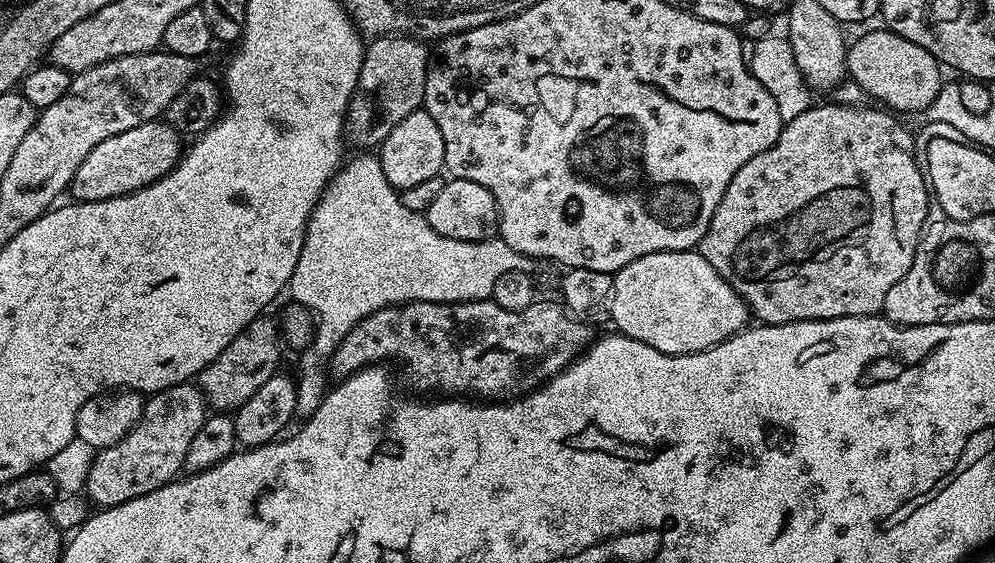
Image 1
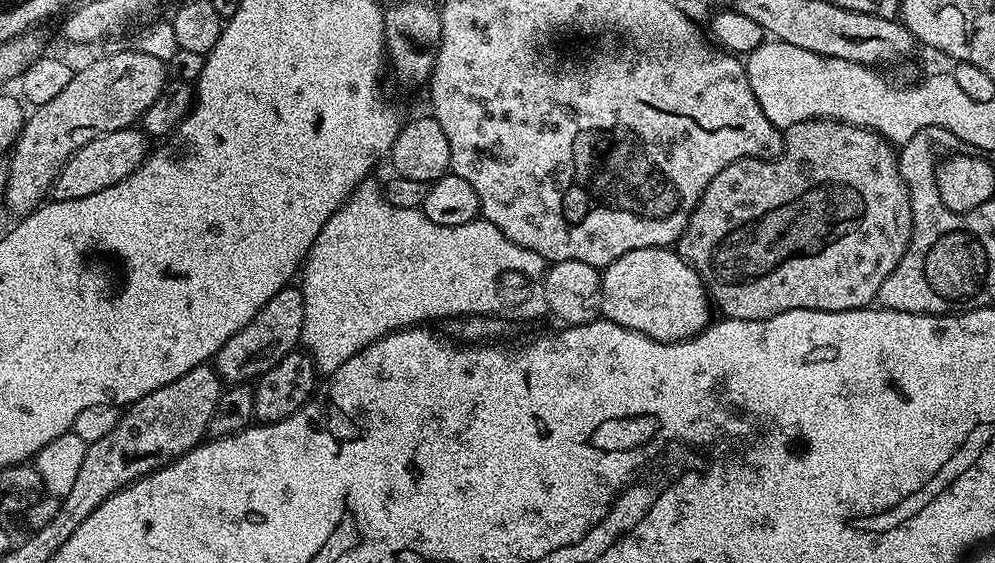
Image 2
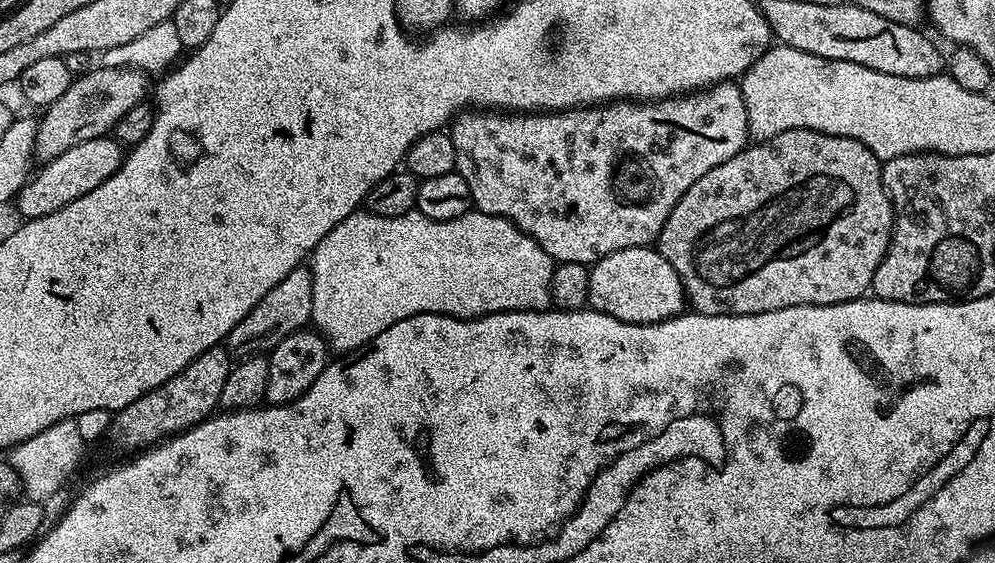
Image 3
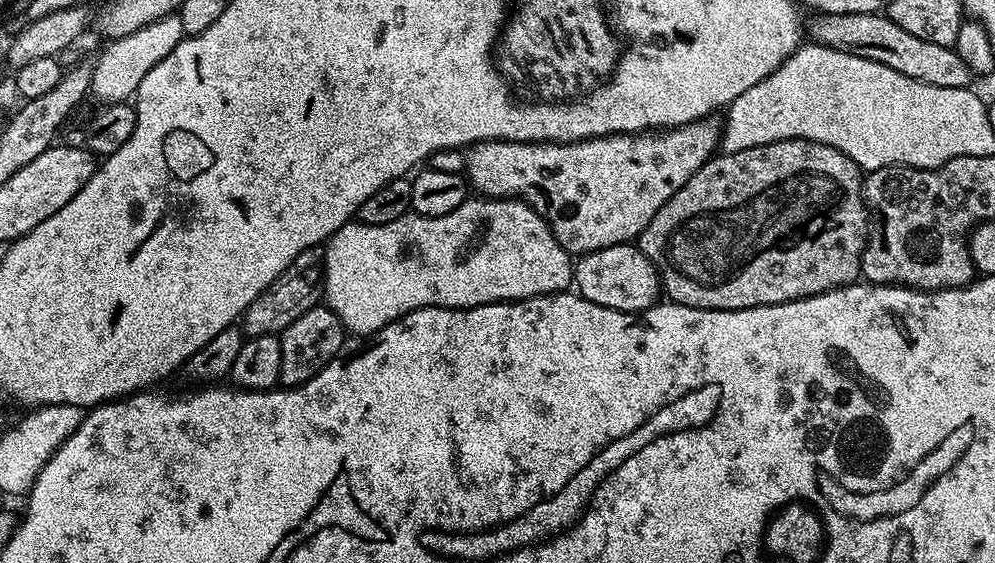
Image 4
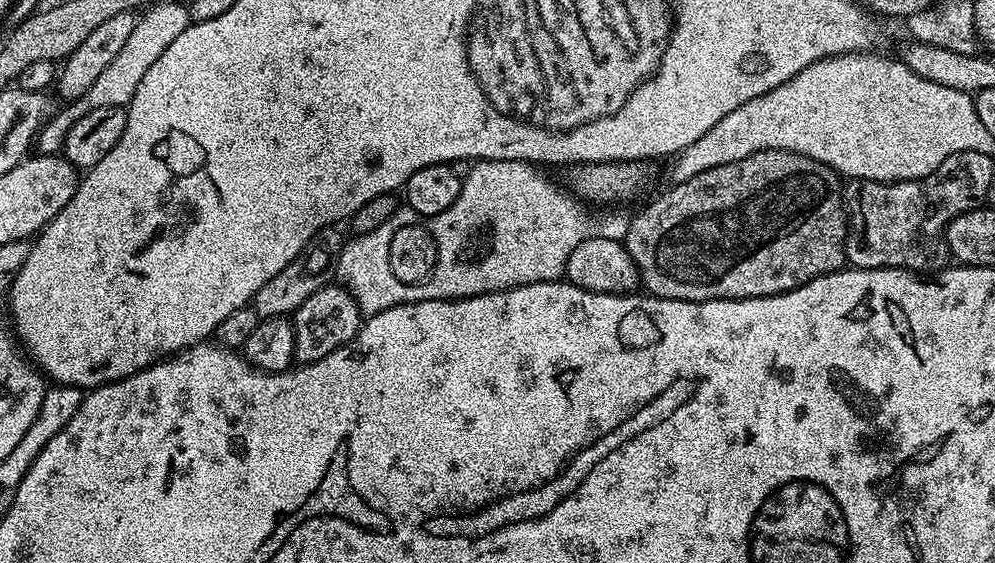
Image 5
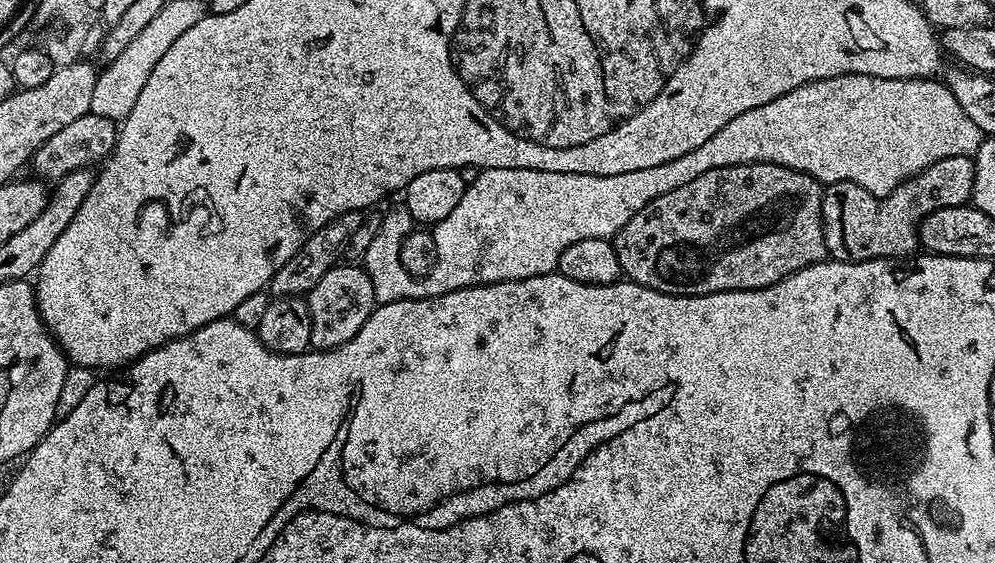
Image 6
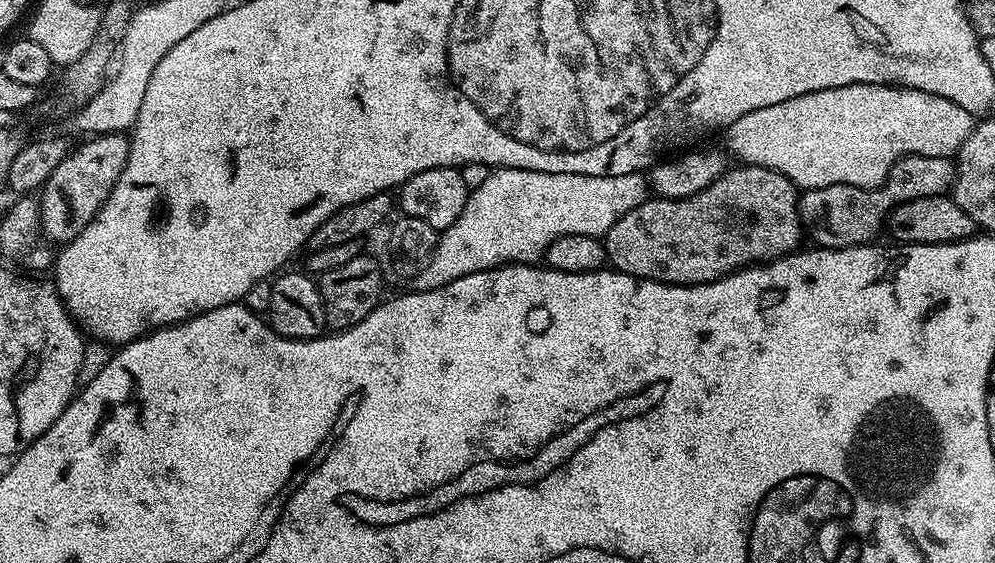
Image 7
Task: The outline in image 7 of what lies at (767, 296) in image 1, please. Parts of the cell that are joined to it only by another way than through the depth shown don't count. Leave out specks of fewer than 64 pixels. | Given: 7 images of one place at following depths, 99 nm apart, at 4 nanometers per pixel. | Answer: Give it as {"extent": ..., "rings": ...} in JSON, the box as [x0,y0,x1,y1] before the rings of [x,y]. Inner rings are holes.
{"extent":[602,164,802,284],"rings":[[[740,164],[739,166],[729,167],[723,176],[719,176],[713,184],[706,186],[706,190],[698,190],[698,194],[694,194],[690,198],[682,198],[681,200],[649,198],[645,200],[637,208],[630,210],[630,214],[622,214],[622,218],[618,218],[618,222],[614,222],[614,226],[610,226],[610,230],[604,233],[602,243],[607,263],[615,271],[625,272],[643,280],[657,280],[663,284],[709,284],[718,278],[729,276],[739,268],[747,268],[756,264],[763,264],[769,260],[777,260],[780,256],[788,256],[791,252],[797,251],[801,247],[800,232],[802,233],[802,225],[800,222],[798,189],[792,180],[757,164]]]}

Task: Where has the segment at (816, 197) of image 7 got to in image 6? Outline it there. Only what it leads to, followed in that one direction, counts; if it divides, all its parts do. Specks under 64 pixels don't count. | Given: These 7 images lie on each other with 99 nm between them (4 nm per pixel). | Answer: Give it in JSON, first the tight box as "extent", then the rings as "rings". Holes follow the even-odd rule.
{"extent":[823,156,974,260],"rings":[[[951,156],[931,164],[888,196],[875,196],[854,182],[838,182],[823,189],[824,237],[833,260],[903,258],[918,248],[918,226],[928,212],[969,203],[974,190],[973,157]]]}

